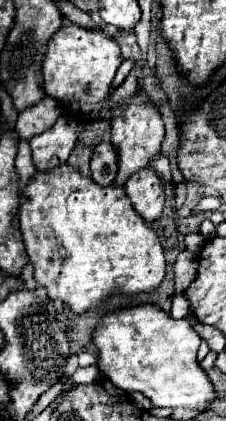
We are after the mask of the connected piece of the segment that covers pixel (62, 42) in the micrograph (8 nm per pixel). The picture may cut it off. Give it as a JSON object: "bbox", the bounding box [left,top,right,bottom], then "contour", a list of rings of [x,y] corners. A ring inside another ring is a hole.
{"bbox":[43,25,121,121],"contour":[[[63,25],[49,41],[47,55],[43,59],[43,89],[45,95],[57,99],[69,113],[83,115],[85,121],[93,121],[103,111],[103,101],[111,91],[111,83],[117,67],[121,65],[119,43],[99,31],[83,29],[79,25]]]}

